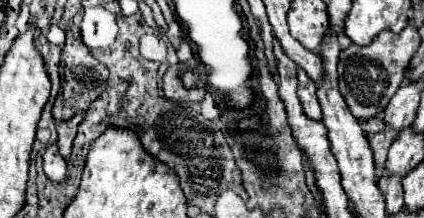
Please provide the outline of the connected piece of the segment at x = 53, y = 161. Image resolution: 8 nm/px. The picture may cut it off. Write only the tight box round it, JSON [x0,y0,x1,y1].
[44,145,66,183]

